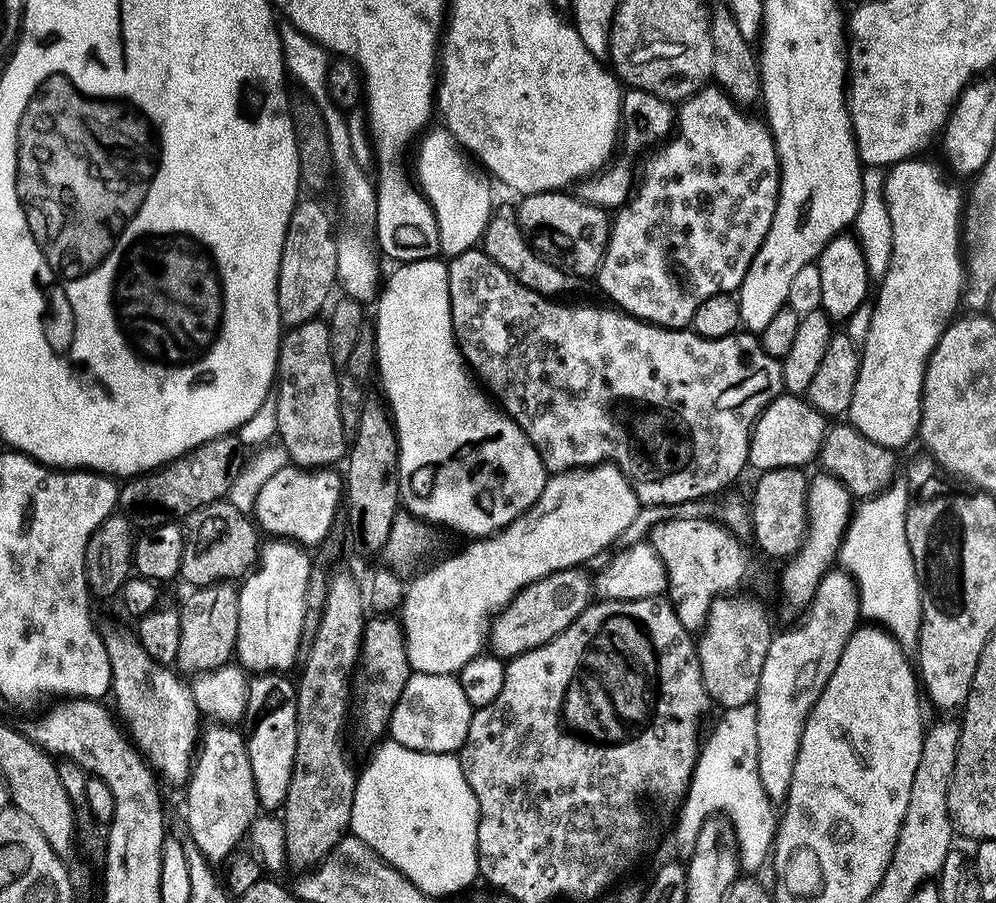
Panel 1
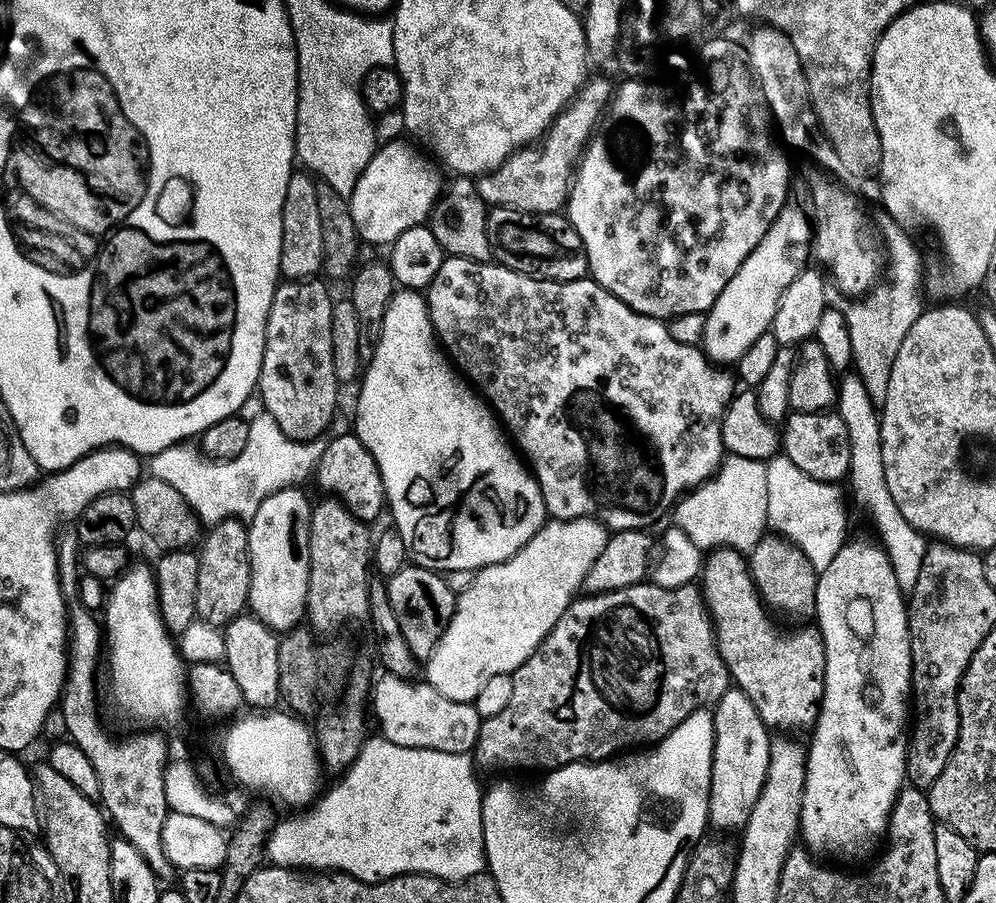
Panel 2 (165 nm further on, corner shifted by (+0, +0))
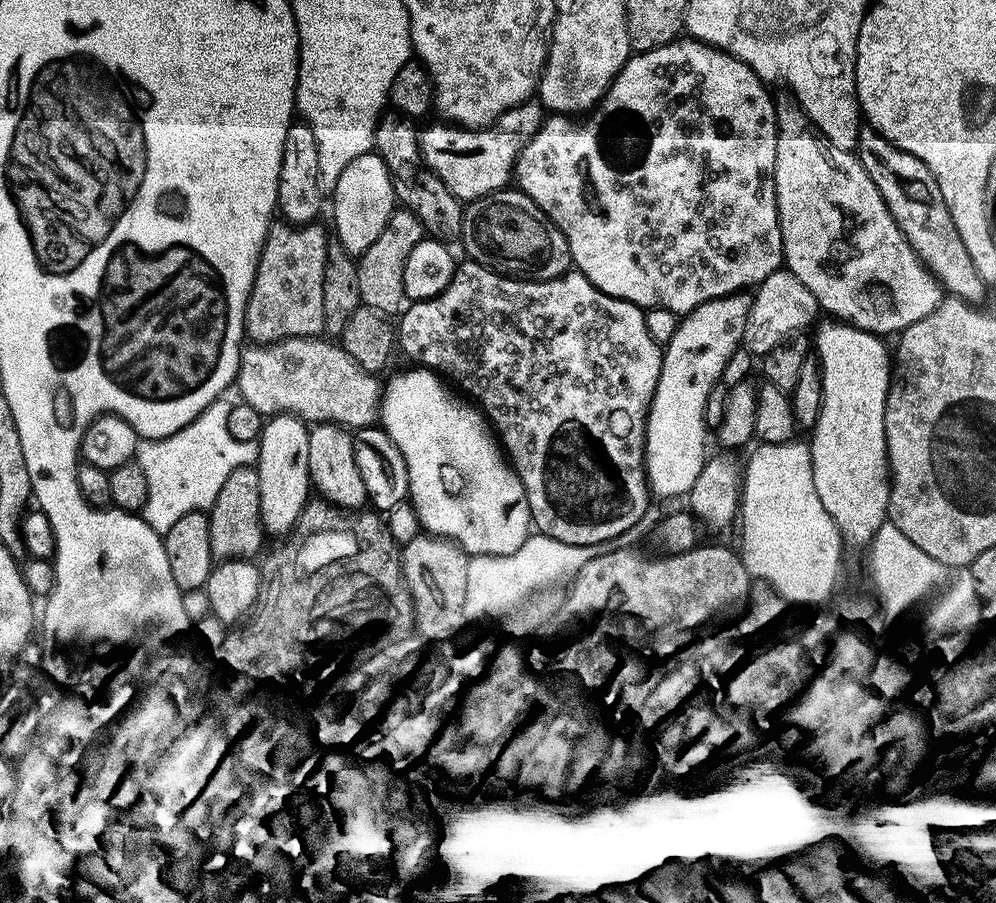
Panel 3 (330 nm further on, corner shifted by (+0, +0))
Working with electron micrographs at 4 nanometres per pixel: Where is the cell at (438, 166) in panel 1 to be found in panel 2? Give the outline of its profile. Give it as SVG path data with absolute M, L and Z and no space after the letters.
M392 140L377 147L348 200L354 226L365 245L391 245L398 234L423 225L442 191L437 165L415 143L404 140Z

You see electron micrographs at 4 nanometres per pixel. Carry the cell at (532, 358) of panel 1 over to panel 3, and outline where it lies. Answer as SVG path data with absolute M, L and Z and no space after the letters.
M465 259L457 263L456 273L450 278L450 286L446 286L442 294L429 300L409 303L399 313L398 348L412 359L413 365L427 368L455 385L465 397L475 401L484 413L506 453L508 463L522 482L535 531L570 546L590 547L633 528L650 505L648 477L644 474L644 428L648 425L648 411L658 386L664 353L662 345L650 338L644 313L645 309L639 304L620 300L617 296L607 296L575 270L565 272L556 280L518 280L501 276L498 272L491 272L486 266Z

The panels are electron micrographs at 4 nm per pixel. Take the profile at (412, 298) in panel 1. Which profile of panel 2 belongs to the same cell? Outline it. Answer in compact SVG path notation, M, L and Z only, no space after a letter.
M393 291L392 300L388 303L384 318L380 322L380 339L376 342L376 349L372 359L367 361L366 371L363 373L359 384L360 397L356 400L356 428L354 428L354 435L360 439L362 446L366 446L366 450L370 450L374 462L378 462L378 470L384 483L386 504L390 512L392 508L393 522L391 523L394 525L398 535L401 536L402 542L405 543L405 550L410 557L411 563L417 564L420 568L429 568L430 571L441 574L456 570L472 574L481 568L510 558L519 548L526 546L526 542L530 542L530 538L539 528L544 527L546 523L544 499L536 477L532 475L529 465L521 459L517 449L510 443L505 429L494 415L491 407L461 379L457 369L450 363L449 357L442 351L436 331L432 329L432 319L428 313L427 299L419 291Z

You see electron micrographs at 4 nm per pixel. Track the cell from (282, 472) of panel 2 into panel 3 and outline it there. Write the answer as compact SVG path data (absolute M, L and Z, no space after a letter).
M208 412L198 414L194 422L190 422L182 430L170 434L161 440L144 440L137 447L135 459L138 461L142 474L146 478L148 493L144 499L142 515L144 521L158 533L165 533L178 522L178 518L183 518L185 514L191 512L203 512L211 508L214 498L218 498L218 490L222 490L222 482L234 474L234 470L247 468L255 465L256 456L260 453L260 445L257 441L238 442L238 438L230 435L230 430L222 422L216 422L208 428Z

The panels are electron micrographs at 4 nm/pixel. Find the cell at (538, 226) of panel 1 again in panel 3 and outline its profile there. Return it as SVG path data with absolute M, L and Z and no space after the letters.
M505 190L471 201L464 210L464 225L459 243L464 244L464 256L518 280L556 280L573 267L572 255L562 230L519 190Z

